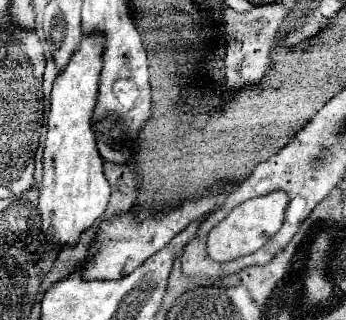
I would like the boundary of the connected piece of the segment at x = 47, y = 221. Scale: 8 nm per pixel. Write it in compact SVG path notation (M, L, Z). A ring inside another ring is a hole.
M84 35L80 49L72 55L70 63L66 65L64 73L56 77L54 89L52 89L52 105L48 115L48 133L46 133L46 145L44 145L44 177L40 185L40 225L44 239L54 245L58 251L66 247L74 247L82 235L98 217L102 217L108 199L110 199L110 183L104 177L104 161L98 155L94 133L92 133L92 111L98 99L98 77L102 67L102 37L100 35Z

